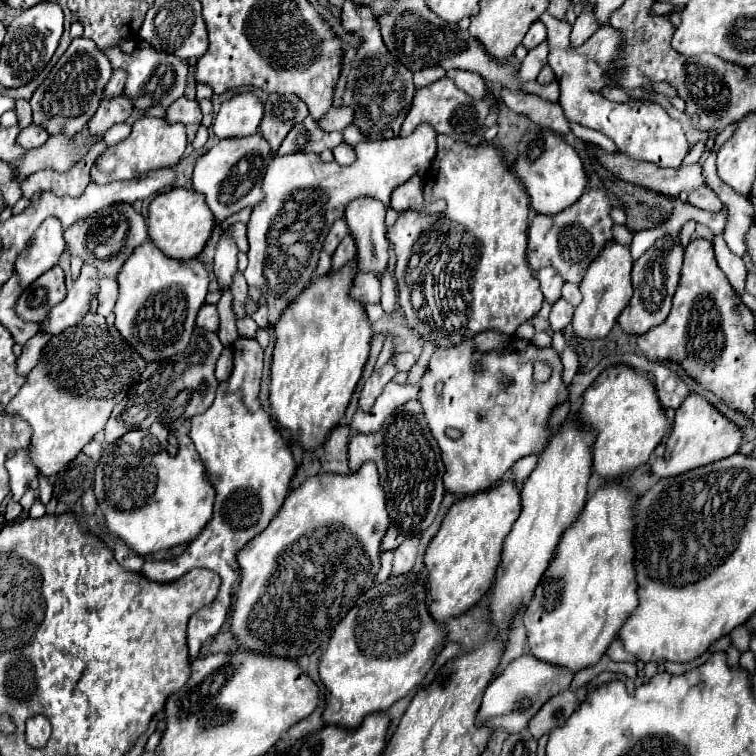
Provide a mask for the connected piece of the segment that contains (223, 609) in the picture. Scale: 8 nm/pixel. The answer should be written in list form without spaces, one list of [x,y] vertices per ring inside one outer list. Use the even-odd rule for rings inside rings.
[[[237,338],[233,344],[233,360],[235,368],[229,380],[219,384],[217,396],[209,410],[205,414],[193,416],[189,432],[205,464],[207,478],[217,492],[213,518],[181,556],[171,560],[145,560],[141,568],[143,576],[161,584],[173,582],[193,568],[207,568],[221,576],[219,596],[189,620],[187,648],[191,662],[197,660],[201,644],[209,638],[215,638],[229,616],[233,588],[239,584],[241,578],[237,552],[249,540],[259,536],[269,526],[273,516],[281,510],[281,504],[291,490],[291,478],[297,470],[297,462],[291,454],[287,440],[273,426],[271,416],[263,410],[259,402],[263,348],[257,344],[257,340]]]

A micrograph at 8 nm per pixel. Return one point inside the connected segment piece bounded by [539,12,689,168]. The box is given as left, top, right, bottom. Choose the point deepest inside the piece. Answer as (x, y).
(647, 132)

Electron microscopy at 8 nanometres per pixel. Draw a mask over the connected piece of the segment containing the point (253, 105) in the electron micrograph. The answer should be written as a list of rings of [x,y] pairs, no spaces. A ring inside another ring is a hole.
[[[241,92],[225,100],[215,116],[213,132],[217,138],[251,136],[263,118],[263,104],[253,92]]]

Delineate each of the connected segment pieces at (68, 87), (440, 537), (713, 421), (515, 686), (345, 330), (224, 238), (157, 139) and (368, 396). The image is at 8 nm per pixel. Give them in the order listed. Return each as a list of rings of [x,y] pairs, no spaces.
[[[83,36],[75,38],[67,48],[67,52],[53,66],[49,76],[43,80],[43,84],[35,90],[33,98],[29,100],[33,108],[33,122],[37,126],[43,126],[49,134],[63,132],[73,136],[81,132],[97,112],[109,76],[111,76],[111,64],[103,56],[103,52],[97,50],[97,44]]]
[[[513,480],[479,494],[459,498],[447,512],[425,552],[429,574],[429,612],[437,622],[461,616],[489,592],[501,564],[503,540],[521,512],[521,494]]]
[[[689,392],[685,402],[675,412],[675,422],[673,422],[673,430],[665,444],[665,454],[663,454],[663,458],[657,458],[651,464],[651,472],[659,478],[671,478],[677,474],[685,474],[693,468],[733,456],[735,452],[739,452],[741,444],[743,444],[741,428],[737,424],[733,424],[727,416],[723,416],[703,396]]]
[[[531,654],[515,658],[485,690],[483,704],[477,714],[477,724],[489,728],[503,728],[507,734],[515,734],[527,728],[527,722],[537,714],[537,710],[561,690],[567,690],[571,684],[573,672],[549,662],[543,662]]]
[[[357,260],[349,262],[349,266],[341,270],[341,274],[317,276],[305,290],[301,290],[301,294],[297,294],[297,302],[293,302],[293,306],[289,306],[289,310],[285,310],[285,314],[281,314],[273,326],[277,340],[271,362],[269,402],[275,412],[277,424],[289,432],[293,442],[299,442],[307,450],[319,448],[331,428],[335,428],[343,418],[369,356],[373,330],[361,302],[353,302],[353,298],[349,298],[349,282],[353,282],[353,274],[357,274]]]
[[[221,230],[217,240],[217,252],[215,252],[215,276],[219,280],[219,286],[229,286],[231,276],[237,272],[237,244],[233,238],[229,238],[229,230]]]
[[[143,116],[133,124],[131,134],[123,142],[119,142],[113,148],[107,148],[97,158],[95,166],[91,168],[91,178],[97,184],[109,184],[115,180],[131,180],[137,174],[145,174],[149,170],[171,168],[171,166],[179,164],[179,160],[183,158],[187,144],[189,144],[189,140],[187,140],[183,124],[169,124],[161,118]]]
[[[389,358],[389,362],[387,362],[385,366],[381,366],[379,370],[375,370],[375,372],[371,374],[371,378],[367,378],[367,382],[363,384],[363,390],[361,390],[361,396],[359,396],[359,406],[361,406],[363,410],[369,410],[369,408],[375,404],[377,396],[383,392],[385,384],[387,384],[389,380],[393,380],[395,374],[397,374],[395,358]]]

